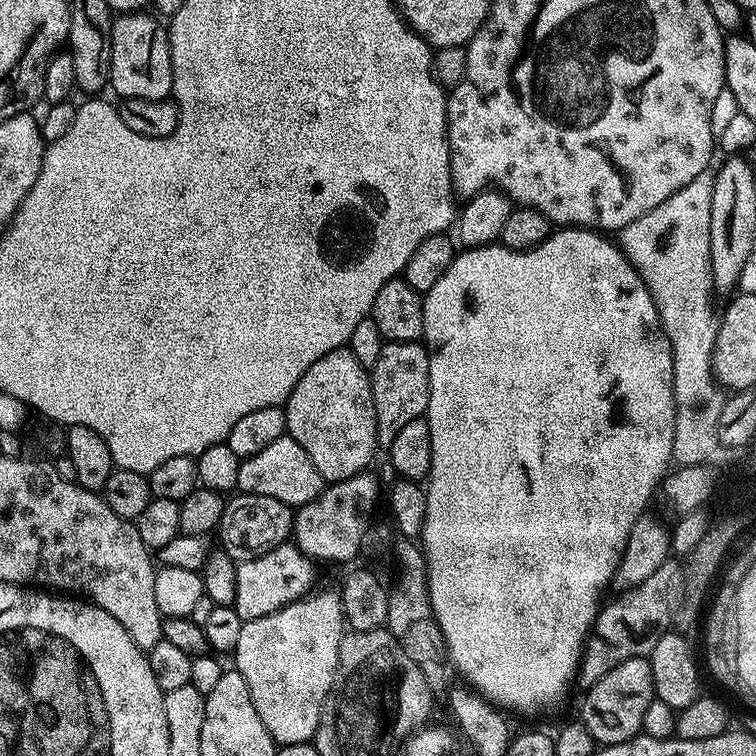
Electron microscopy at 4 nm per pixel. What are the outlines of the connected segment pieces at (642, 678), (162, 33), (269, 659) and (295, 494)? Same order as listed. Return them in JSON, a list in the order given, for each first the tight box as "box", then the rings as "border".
[{"box":[582,656,656,745],"border":[[[639,656],[622,662],[622,666],[614,666],[610,674],[598,678],[587,689],[584,696],[584,716],[582,723],[590,730],[590,734],[599,745],[621,744],[641,735],[646,718],[646,710],[650,710],[652,701],[656,699],[654,670],[649,657]]]},{"box":[110,11,172,100],"border":[[[147,11],[125,12],[112,21],[112,45],[110,46],[111,91],[116,91],[120,98],[146,98],[147,100],[166,100],[172,96],[172,59],[167,27],[155,15],[147,16]]]},{"box":[234,591,346,745],"border":[[[339,591],[319,592],[296,600],[276,612],[266,614],[262,618],[245,620],[242,634],[238,637],[238,646],[234,653],[235,671],[246,678],[246,686],[250,686],[250,698],[254,702],[254,710],[258,710],[258,718],[270,730],[277,745],[306,744],[315,737],[324,704],[328,700],[328,693],[336,683],[338,670],[338,654],[346,635],[346,621],[344,607],[340,601]]]},{"box":[236,434,326,506],"border":[[[287,434],[278,438],[278,442],[270,442],[270,446],[258,450],[258,454],[243,457],[236,483],[236,488],[241,493],[278,498],[278,502],[286,502],[293,506],[309,504],[311,500],[320,496],[325,487],[326,481],[322,474],[318,474],[314,462],[310,462],[310,454],[306,454],[306,450],[298,446],[296,439]]]}]

